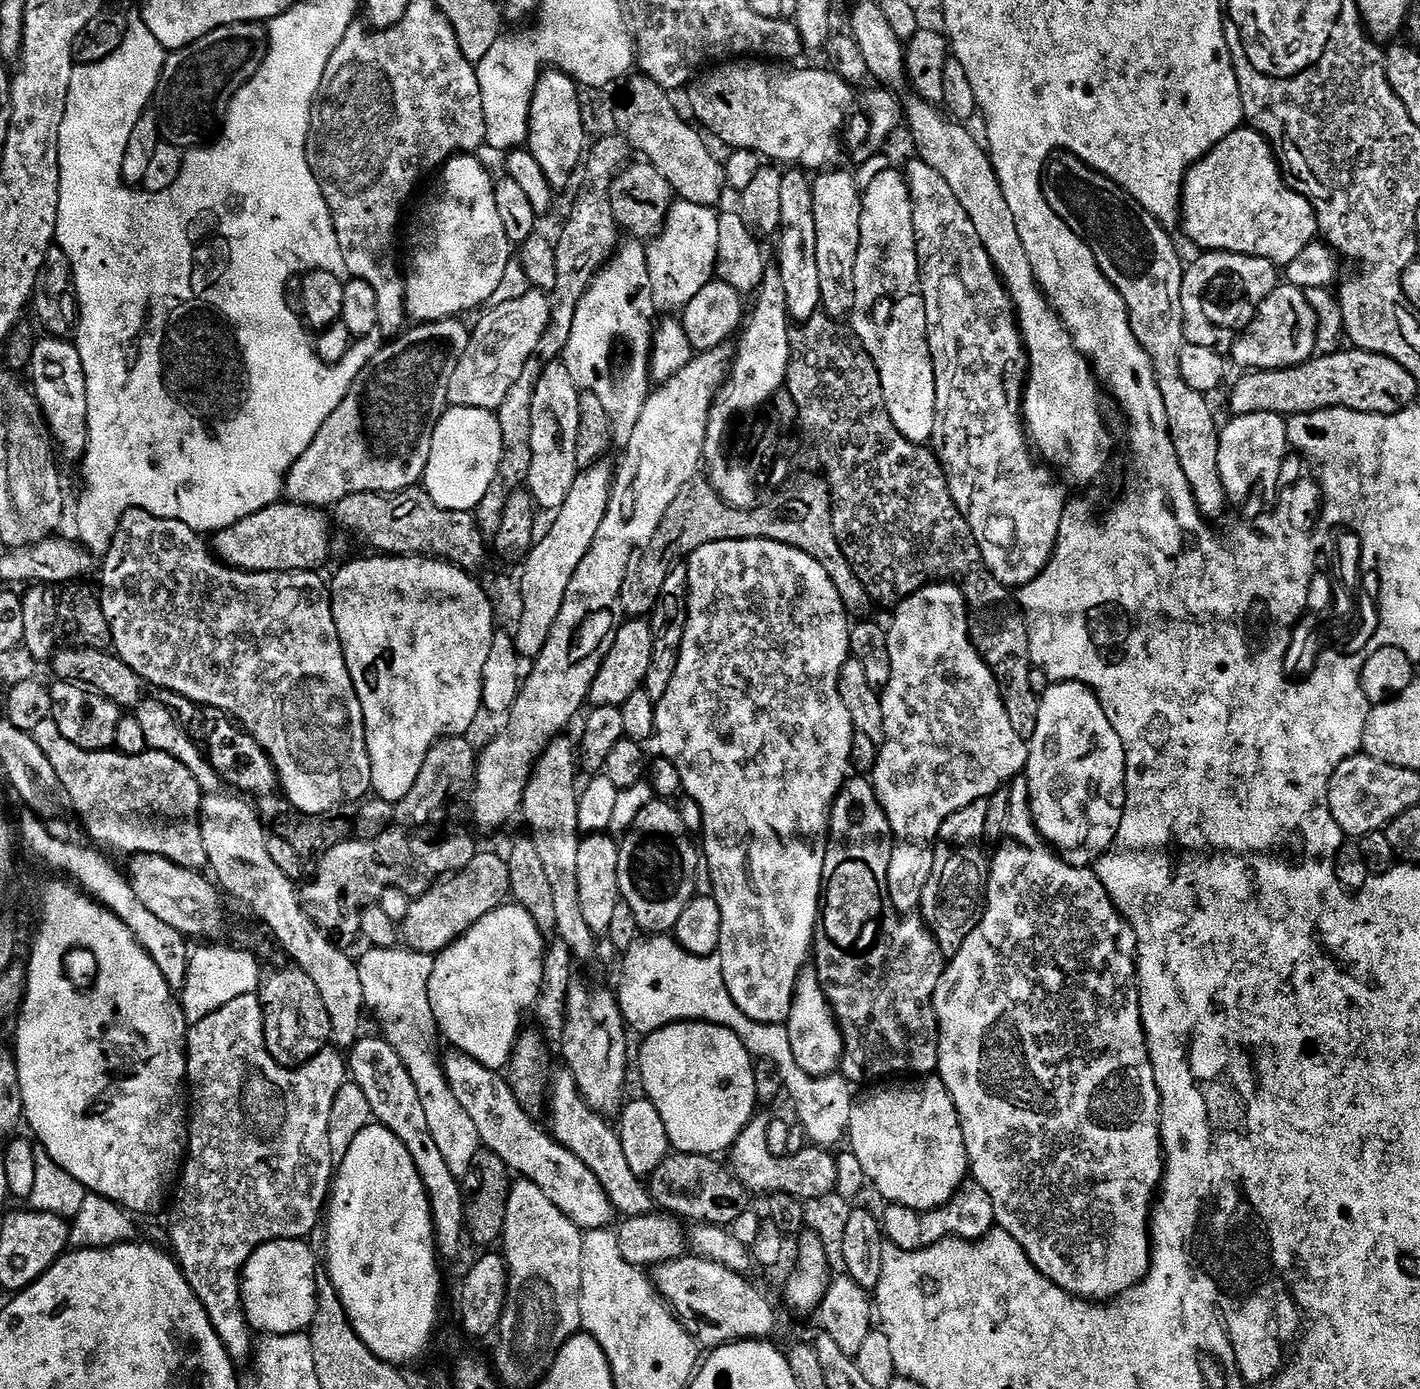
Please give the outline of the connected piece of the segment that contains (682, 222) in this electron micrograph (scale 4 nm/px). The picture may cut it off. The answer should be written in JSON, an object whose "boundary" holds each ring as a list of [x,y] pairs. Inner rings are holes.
{"boundary":[[[677,199],[672,204],[676,212],[668,211],[672,224],[665,221],[664,227],[668,230],[668,236],[660,239],[660,244],[651,241],[648,249],[648,269],[650,270],[650,282],[652,292],[660,292],[660,303],[657,309],[668,310],[670,307],[676,310],[683,309],[702,290],[702,286],[712,283],[716,276],[716,259],[718,258],[718,222],[720,217],[715,207],[706,204],[695,204]]]}

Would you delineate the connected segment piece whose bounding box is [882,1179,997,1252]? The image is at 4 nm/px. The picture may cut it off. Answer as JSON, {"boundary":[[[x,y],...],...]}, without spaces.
{"boundary":[[[969,1179],[966,1186],[956,1193],[949,1204],[944,1204],[932,1212],[919,1212],[901,1204],[888,1204],[885,1209],[884,1214],[882,1213],[882,1227],[887,1243],[911,1252],[917,1252],[953,1238],[980,1240],[997,1227],[994,1202],[990,1202],[990,1194],[986,1194],[986,1190],[982,1190],[980,1183],[974,1179]]]}

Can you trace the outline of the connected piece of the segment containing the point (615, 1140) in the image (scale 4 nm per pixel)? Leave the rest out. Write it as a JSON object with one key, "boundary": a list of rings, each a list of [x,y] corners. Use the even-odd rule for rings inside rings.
{"boundary":[[[561,1070],[557,1076],[555,1073],[550,1084],[550,1108],[551,1104],[551,1135],[563,1148],[570,1150],[578,1158],[582,1158],[582,1162],[586,1162],[586,1166],[590,1166],[590,1170],[594,1170],[598,1182],[602,1182],[602,1186],[612,1202],[613,1209],[616,1209],[619,1215],[621,1212],[621,1217],[624,1218],[653,1215],[652,1193],[645,1185],[644,1188],[640,1185],[643,1184],[641,1177],[636,1176],[634,1171],[630,1170],[630,1165],[623,1154],[619,1131],[613,1125],[611,1128],[608,1125],[611,1123],[586,1103],[571,1072]]]}

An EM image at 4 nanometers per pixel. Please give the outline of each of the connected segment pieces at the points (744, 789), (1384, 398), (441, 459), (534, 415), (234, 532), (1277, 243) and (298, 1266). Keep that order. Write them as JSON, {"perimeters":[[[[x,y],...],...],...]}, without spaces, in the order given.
{"perimeters":[[[[773,540],[710,542],[706,546],[698,546],[698,550],[687,557],[686,565],[689,584],[685,634],[670,686],[665,696],[655,703],[654,740],[660,743],[659,755],[678,768],[683,795],[702,810],[704,860],[712,875],[710,892],[722,914],[718,959],[724,971],[724,991],[731,1003],[749,1016],[751,1023],[787,1025],[792,1007],[788,1004],[788,988],[784,988],[784,984],[792,984],[792,972],[802,972],[804,955],[808,956],[813,947],[821,919],[822,894],[816,891],[816,880],[822,884],[824,882],[820,848],[828,848],[829,844],[820,844],[820,840],[830,840],[832,804],[849,779],[853,767],[851,746],[854,729],[850,713],[839,694],[840,671],[850,659],[850,617],[842,606],[842,598],[838,598],[838,590],[830,574],[826,574],[826,570],[822,570],[810,554],[789,544]]],[[[1355,347],[1349,351],[1332,352],[1329,356],[1320,354],[1292,368],[1245,371],[1244,377],[1233,386],[1228,396],[1229,413],[1232,416],[1245,416],[1265,412],[1287,418],[1307,412],[1321,412],[1327,408],[1349,408],[1355,412],[1377,412],[1383,416],[1400,411],[1400,396],[1404,396],[1404,388],[1400,388],[1400,380],[1404,380],[1404,376],[1400,376],[1403,367],[1392,368],[1392,364],[1388,364],[1390,358],[1379,356],[1378,353],[1363,352]]],[[[464,410],[452,411],[435,421],[432,432],[432,461],[422,472],[422,488],[428,497],[442,510],[451,512],[472,512],[486,498],[486,490],[490,490],[490,482],[494,482],[494,474],[498,470],[498,462],[502,458],[503,446],[499,435],[492,434],[489,440],[481,442],[477,448],[468,445],[468,416]]],[[[562,362],[545,364],[530,410],[530,474],[526,488],[531,492],[537,509],[559,509],[575,482],[581,401],[581,389],[576,387],[574,378],[570,378],[570,370],[566,370]]],[[[277,502],[269,508],[258,510],[258,514],[250,514],[229,528],[215,533],[214,552],[225,564],[240,568],[244,572],[311,572],[323,569],[323,564],[332,556],[333,521],[329,513],[316,506]]],[[[1241,126],[1234,129],[1229,136],[1222,138],[1214,147],[1210,160],[1216,170],[1218,180],[1218,204],[1224,216],[1232,222],[1232,252],[1243,256],[1266,258],[1271,264],[1286,266],[1306,250],[1306,246],[1317,239],[1316,212],[1312,204],[1302,194],[1288,186],[1284,174],[1273,152],[1267,135],[1252,126]]],[[[289,1238],[271,1240],[258,1246],[244,1264],[242,1303],[248,1324],[257,1333],[283,1338],[310,1327],[316,1320],[316,1256],[308,1242],[300,1238]]]]}

